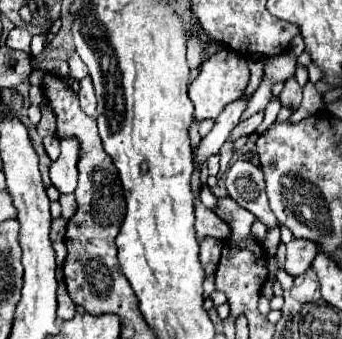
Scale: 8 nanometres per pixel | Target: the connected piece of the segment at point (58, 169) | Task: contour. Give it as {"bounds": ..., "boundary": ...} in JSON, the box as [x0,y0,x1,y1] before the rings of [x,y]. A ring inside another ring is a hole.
{"bounds":[50,138,78,194],"boundary":[[[60,138],[60,150],[60,158],[50,166],[50,178],[62,194],[68,194],[78,184],[78,138]]]}

